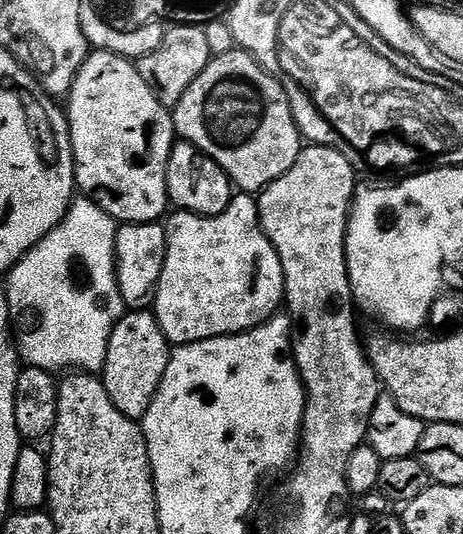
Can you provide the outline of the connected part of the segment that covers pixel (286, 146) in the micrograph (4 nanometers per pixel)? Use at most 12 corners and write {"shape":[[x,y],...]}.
{"shape":[[245,51],[210,59],[176,136],[260,194],[303,148],[283,87]]}

